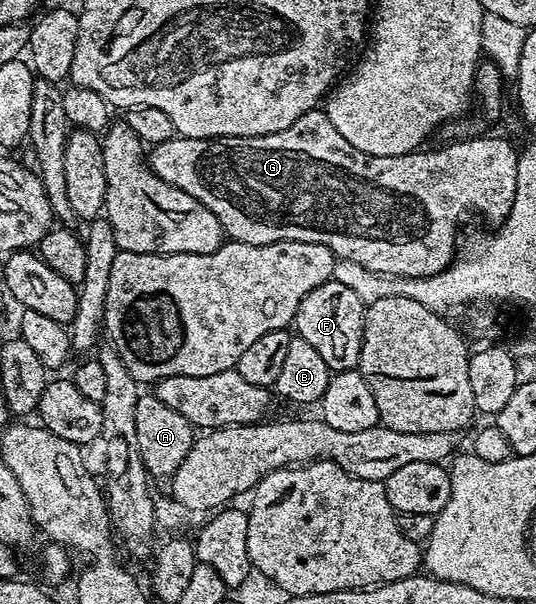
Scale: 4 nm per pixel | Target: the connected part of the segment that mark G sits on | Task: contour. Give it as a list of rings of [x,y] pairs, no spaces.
[[[314,109],[303,113],[303,117],[299,117],[299,121],[295,121],[295,125],[287,125],[287,129],[279,129],[279,133],[267,133],[255,137],[219,137],[218,139],[174,137],[156,144],[148,152],[147,162],[156,175],[163,177],[163,181],[167,181],[169,185],[175,185],[175,189],[183,189],[183,193],[191,193],[191,197],[195,197],[195,201],[207,205],[207,209],[211,209],[211,213],[215,213],[215,217],[219,217],[221,228],[225,230],[226,236],[230,240],[251,245],[271,245],[275,241],[303,241],[315,245],[327,245],[337,259],[355,261],[355,265],[363,265],[363,269],[367,269],[374,275],[426,279],[428,276],[425,273],[425,247],[421,247],[421,243],[425,243],[425,239],[421,239],[421,231],[425,231],[425,227],[429,227],[429,219],[433,219],[433,215],[429,215],[429,211],[437,211],[437,207],[433,207],[433,203],[441,203],[441,207],[449,207],[449,203],[453,203],[453,207],[457,207],[457,203],[461,203],[461,207],[465,207],[465,199],[473,199],[473,195],[477,195],[477,191],[485,191],[485,167],[477,167],[477,159],[473,159],[473,155],[469,155],[469,151],[473,151],[473,147],[485,147],[485,143],[470,143],[466,137],[446,142],[445,145],[449,151],[444,151],[442,146],[438,146],[433,151],[418,149],[395,157],[375,157],[355,149],[351,145],[351,141],[345,140],[339,134],[339,129],[335,129],[335,125],[331,125],[324,110]]]

